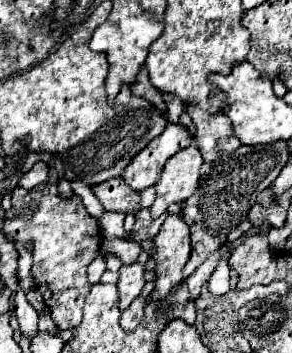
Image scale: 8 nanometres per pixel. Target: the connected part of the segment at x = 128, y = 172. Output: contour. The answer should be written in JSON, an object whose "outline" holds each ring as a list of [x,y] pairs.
{"outline":[[[167,123],[165,131],[149,143],[141,153],[135,155],[135,159],[129,163],[129,167],[123,173],[125,183],[135,189],[143,191],[157,183],[161,177],[161,167],[167,163],[169,157],[173,157],[177,151],[189,147],[193,143],[193,137],[187,127],[179,123]]]}

